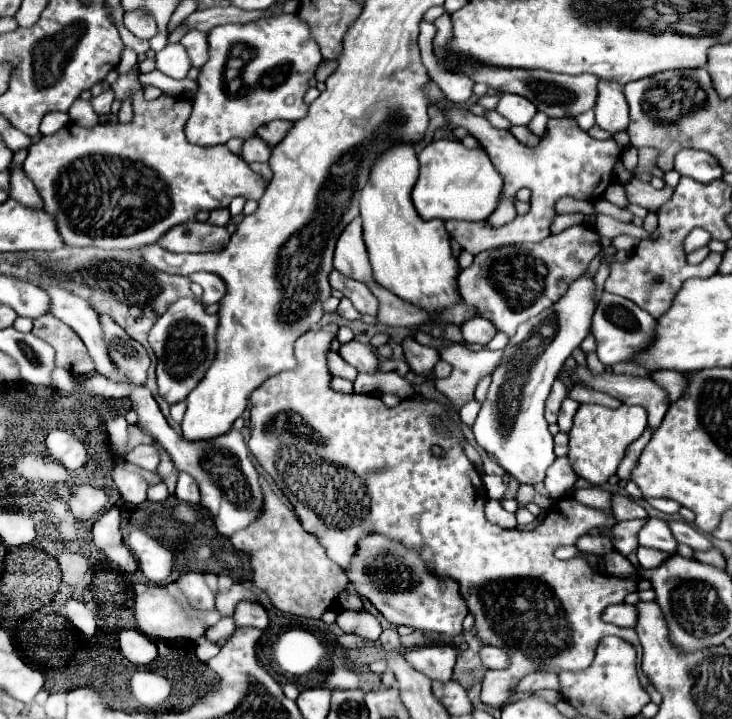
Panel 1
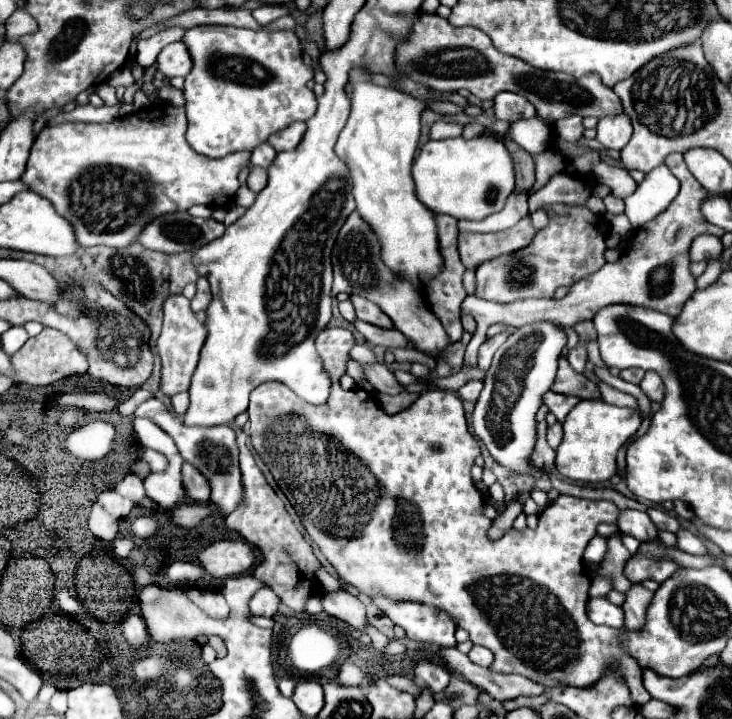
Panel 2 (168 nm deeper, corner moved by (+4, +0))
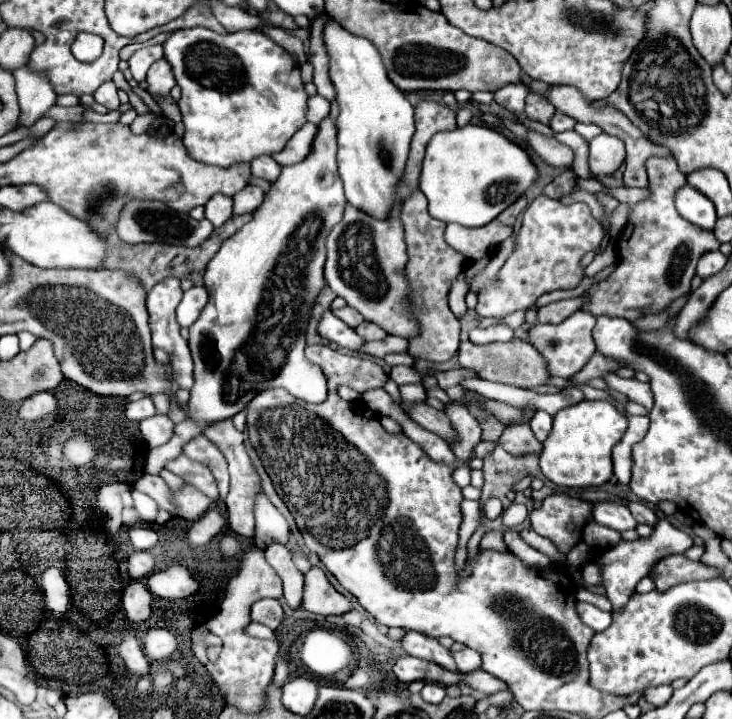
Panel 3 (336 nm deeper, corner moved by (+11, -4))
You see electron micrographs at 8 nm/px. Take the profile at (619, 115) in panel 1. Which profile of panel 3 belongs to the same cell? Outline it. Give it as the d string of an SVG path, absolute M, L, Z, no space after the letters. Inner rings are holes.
M601 133L589 143L589 171L595 179L613 175L625 161L625 145L621 139Z

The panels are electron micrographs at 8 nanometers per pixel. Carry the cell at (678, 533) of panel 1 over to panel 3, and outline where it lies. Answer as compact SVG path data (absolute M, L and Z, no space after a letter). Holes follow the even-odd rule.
M629 501L629 511L633 513L633 517L639 523L647 523L647 525L655 525L657 523L657 515L645 505L645 503L637 503L637 501Z

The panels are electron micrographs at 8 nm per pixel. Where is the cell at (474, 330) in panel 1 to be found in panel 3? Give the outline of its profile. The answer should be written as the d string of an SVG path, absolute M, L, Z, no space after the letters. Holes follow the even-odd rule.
M459 273L457 283L453 283L449 291L449 307L455 313L455 317L461 317L467 311L467 305L465 305L467 291L469 291L469 283L465 281L465 273Z

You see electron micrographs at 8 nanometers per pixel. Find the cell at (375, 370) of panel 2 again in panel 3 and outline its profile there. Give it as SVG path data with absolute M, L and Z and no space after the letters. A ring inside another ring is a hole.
M417 403L413 407L409 407L409 417L413 421L417 421L421 427L425 427L427 431L437 433L441 439L445 439L449 445L453 445L457 441L455 429L449 421L449 417L443 411L437 411L425 403Z

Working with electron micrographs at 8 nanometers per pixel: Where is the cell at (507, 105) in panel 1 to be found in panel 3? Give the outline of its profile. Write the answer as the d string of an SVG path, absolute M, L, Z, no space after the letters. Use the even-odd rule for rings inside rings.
M525 83L517 85L505 85L495 93L495 101L505 107L511 113L521 113L525 109L525 97L529 93L529 87Z

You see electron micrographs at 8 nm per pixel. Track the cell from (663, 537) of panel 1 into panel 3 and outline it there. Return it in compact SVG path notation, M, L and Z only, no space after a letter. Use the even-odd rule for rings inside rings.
M597 501L597 503L593 503L593 519L605 527L619 531L619 533L637 527L637 521L633 519L627 505L619 503L619 501Z

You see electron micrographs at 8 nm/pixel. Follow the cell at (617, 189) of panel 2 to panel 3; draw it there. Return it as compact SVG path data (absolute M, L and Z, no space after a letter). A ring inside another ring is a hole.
M527 129L527 141L533 151L553 167L567 167L573 163L573 151L567 145L559 143L555 137L541 135L535 129Z

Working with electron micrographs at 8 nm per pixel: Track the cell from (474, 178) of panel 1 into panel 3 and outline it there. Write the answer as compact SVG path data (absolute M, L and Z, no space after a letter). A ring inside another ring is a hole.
M467 123L465 127L457 127L453 131L437 133L429 145L423 159L423 171L419 177L419 187L429 199L429 215L445 221L445 223L459 223L463 227L483 227L491 223L499 213L503 213L511 203L527 193L531 185L539 179L539 171L525 149L517 143L509 141L503 133Z

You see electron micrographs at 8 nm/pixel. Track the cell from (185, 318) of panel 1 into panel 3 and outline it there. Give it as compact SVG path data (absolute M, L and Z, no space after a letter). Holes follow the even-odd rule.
M169 277L161 283L157 283L149 295L147 295L147 309L149 309L149 327L151 327L151 335L153 335L153 347L161 347L165 351L169 351L171 355L171 371L173 371L173 381L183 387L183 389L191 389L193 387L193 361L191 361L191 351L187 347L187 341L179 335L179 325L175 319L175 309L181 301L181 283L175 277Z

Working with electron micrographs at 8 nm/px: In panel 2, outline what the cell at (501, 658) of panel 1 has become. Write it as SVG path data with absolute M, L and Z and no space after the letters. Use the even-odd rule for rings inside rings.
M474 645L470 649L468 657L470 657L472 663L476 663L480 667L490 667L490 663L494 661L494 653L490 649L486 649L486 647L480 647L480 645Z

